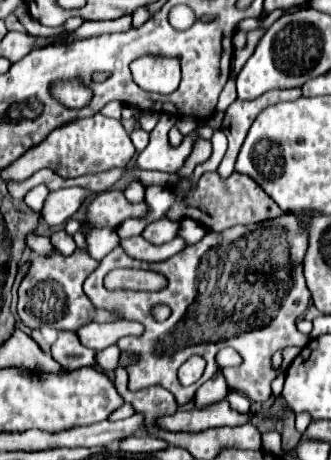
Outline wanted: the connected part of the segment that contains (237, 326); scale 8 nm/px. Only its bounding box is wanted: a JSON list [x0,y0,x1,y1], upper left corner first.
[84,213,310,405]

